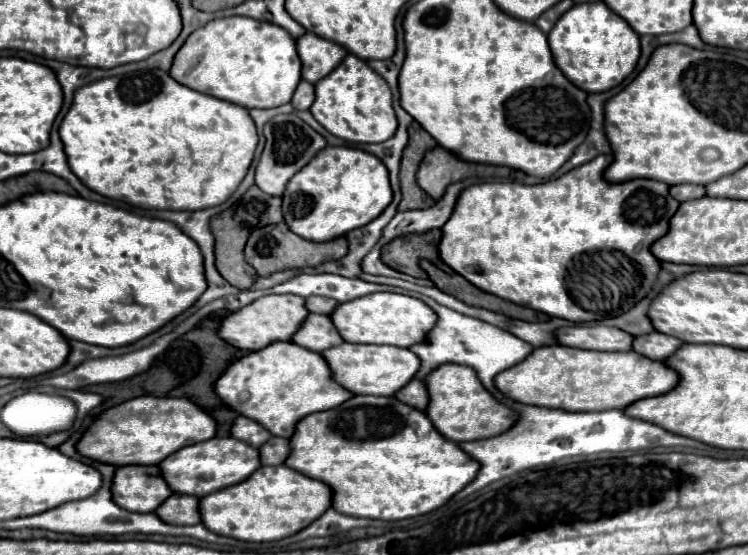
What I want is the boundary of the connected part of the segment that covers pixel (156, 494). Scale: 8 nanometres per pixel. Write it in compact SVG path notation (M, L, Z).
M121 466L113 480L113 500L131 512L155 512L163 500L171 496L171 488L163 480L159 466Z

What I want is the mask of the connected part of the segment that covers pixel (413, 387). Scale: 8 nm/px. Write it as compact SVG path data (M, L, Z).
M411 380L411 384L401 388L401 392L397 392L395 398L413 406L413 408L423 410L423 412L427 410L427 404L429 404L429 394L427 394L425 382L421 382L421 380Z

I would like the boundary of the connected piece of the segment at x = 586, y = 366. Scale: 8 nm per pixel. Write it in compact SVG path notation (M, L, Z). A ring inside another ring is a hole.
M561 344L535 348L521 364L497 374L495 378L495 386L515 402L565 408L571 412L599 412L611 408L623 410L635 400L669 392L677 382L679 376L675 376L667 364L653 362L633 350L597 352Z

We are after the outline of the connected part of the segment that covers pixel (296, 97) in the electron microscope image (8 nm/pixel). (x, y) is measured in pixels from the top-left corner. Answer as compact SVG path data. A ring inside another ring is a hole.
M301 80L299 86L297 86L297 90L295 90L295 94L293 94L293 98L291 98L293 108L295 108L295 110L309 110L311 104L313 104L313 100L315 100L315 90L313 90L313 86L311 86L309 82Z

